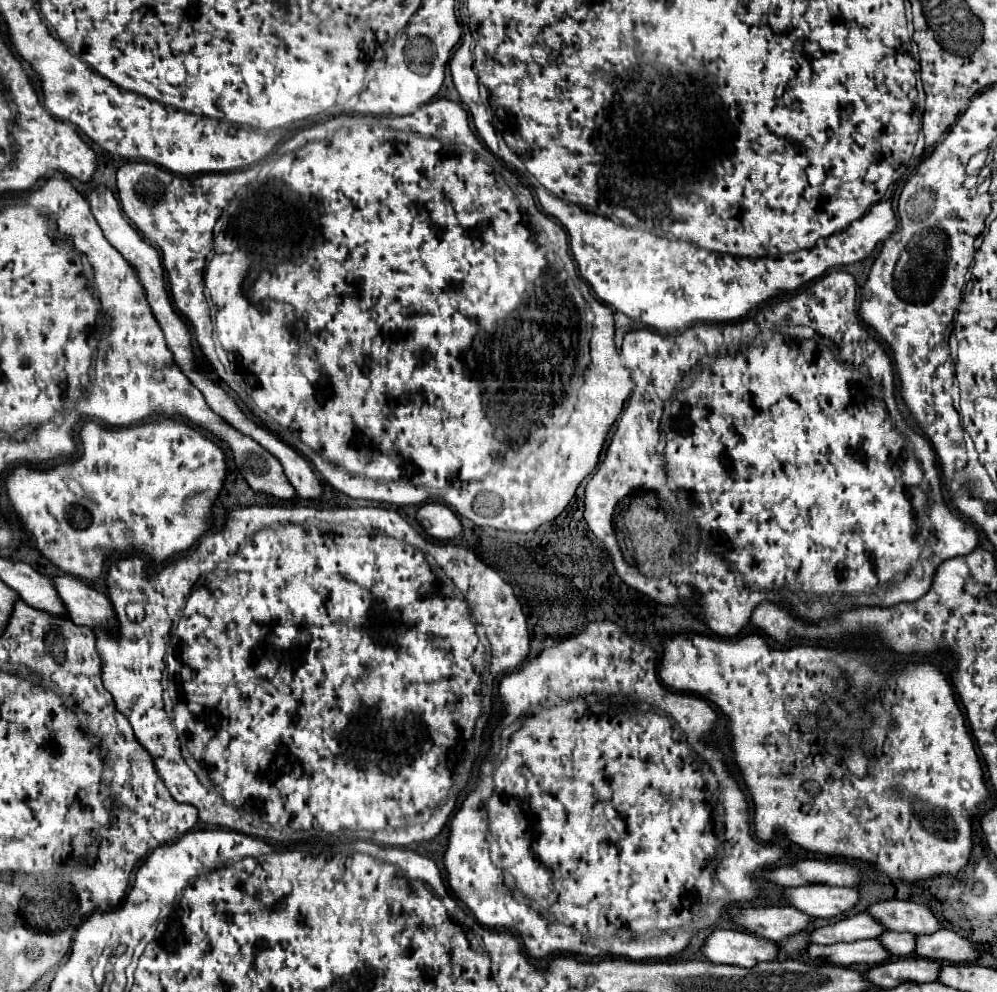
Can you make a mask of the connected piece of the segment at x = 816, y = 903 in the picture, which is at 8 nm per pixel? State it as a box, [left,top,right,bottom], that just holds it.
[787,885,861,919]

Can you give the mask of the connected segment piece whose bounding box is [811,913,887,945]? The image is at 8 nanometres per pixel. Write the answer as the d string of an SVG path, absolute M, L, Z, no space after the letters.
M859 913L859 915L841 919L833 925L813 931L811 941L823 943L823 945L831 945L831 943L839 943L839 941L851 943L851 941L859 941L859 939L875 939L885 931L887 929L883 929L883 925L879 925L879 921L875 921L875 917L871 917L867 913Z

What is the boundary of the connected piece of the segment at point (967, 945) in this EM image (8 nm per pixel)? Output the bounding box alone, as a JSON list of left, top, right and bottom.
[915,929,981,963]

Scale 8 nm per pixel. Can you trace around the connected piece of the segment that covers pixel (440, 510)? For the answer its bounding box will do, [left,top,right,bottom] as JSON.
[417,503,463,541]

